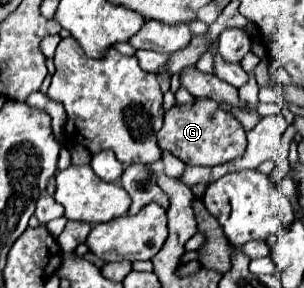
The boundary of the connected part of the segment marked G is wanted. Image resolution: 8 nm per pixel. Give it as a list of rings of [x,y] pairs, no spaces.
[[[192,101],[192,103],[174,103],[164,113],[164,125],[158,133],[158,147],[172,153],[186,165],[214,167],[228,163],[246,151],[246,133],[238,119],[224,111],[214,101]]]

